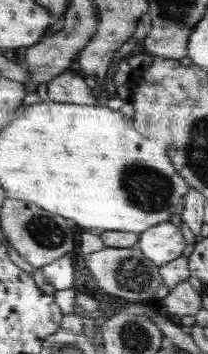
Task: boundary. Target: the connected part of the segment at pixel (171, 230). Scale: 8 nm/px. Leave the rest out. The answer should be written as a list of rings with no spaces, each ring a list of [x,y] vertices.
[[[175,221],[161,222],[145,230],[135,246],[159,268],[180,258],[186,248],[183,234]]]

